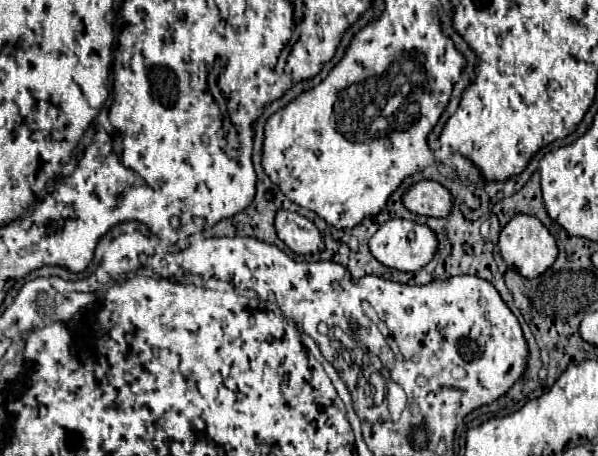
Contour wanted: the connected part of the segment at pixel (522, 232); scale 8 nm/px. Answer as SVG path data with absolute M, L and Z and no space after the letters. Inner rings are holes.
M517 214L503 230L499 236L499 252L501 258L509 268L515 268L521 276L525 278L535 278L541 276L557 258L557 244L553 236L547 232L547 228L535 218L527 214Z

